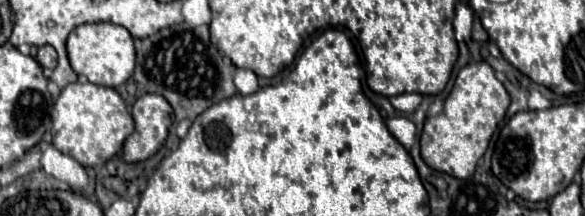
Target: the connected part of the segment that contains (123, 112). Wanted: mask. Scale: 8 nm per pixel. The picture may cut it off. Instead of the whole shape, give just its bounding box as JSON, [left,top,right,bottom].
[52,83,134,167]

